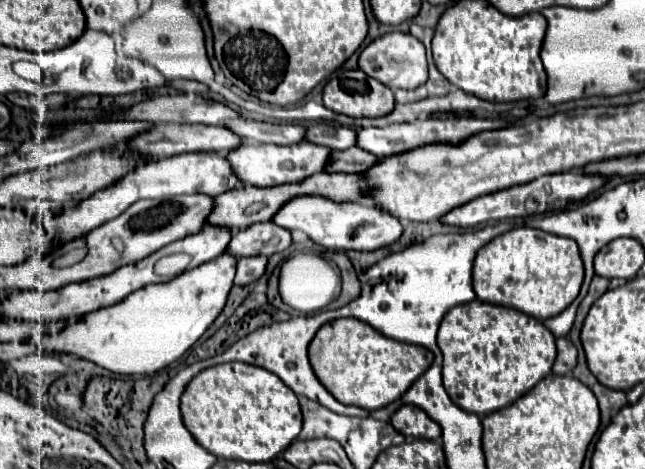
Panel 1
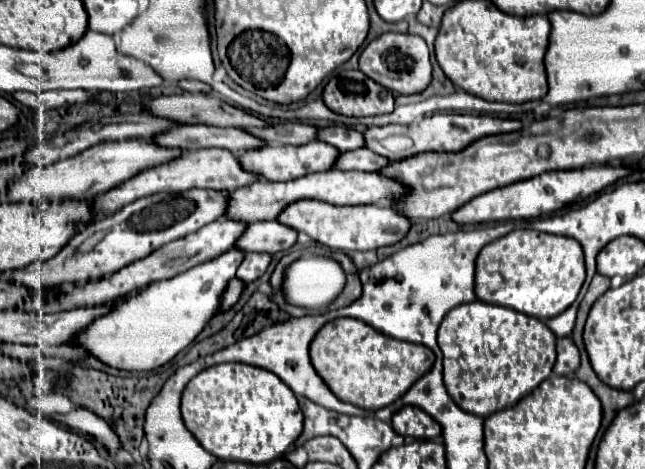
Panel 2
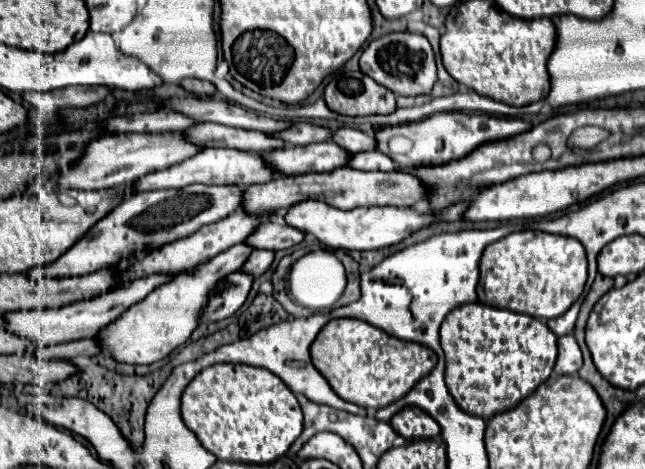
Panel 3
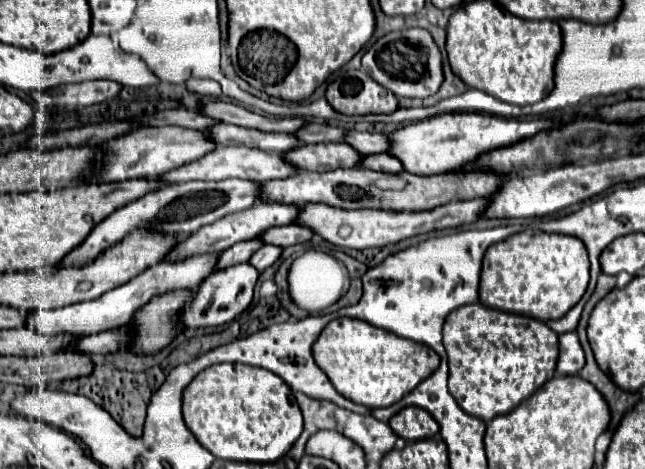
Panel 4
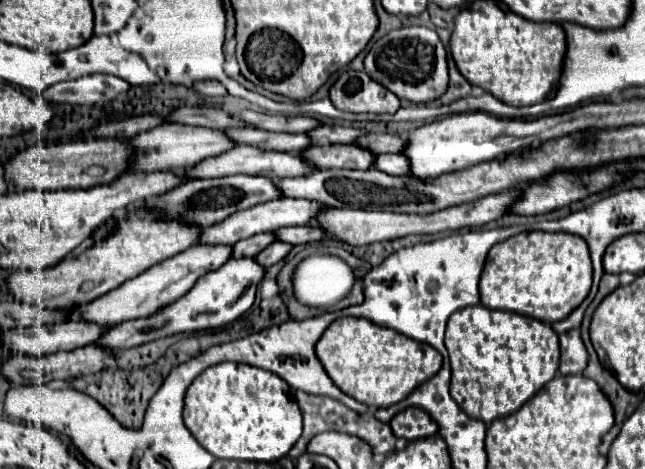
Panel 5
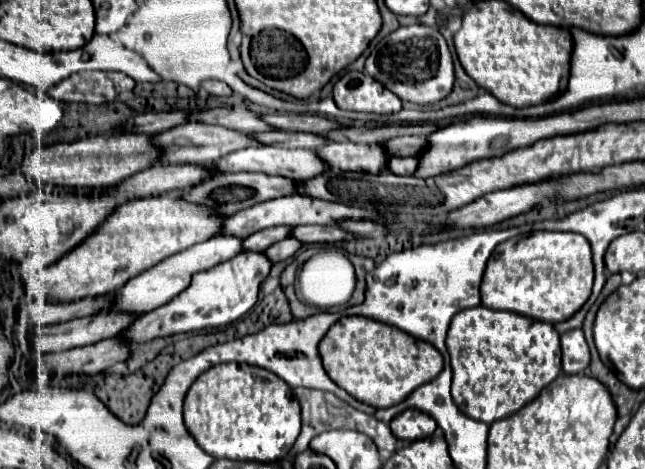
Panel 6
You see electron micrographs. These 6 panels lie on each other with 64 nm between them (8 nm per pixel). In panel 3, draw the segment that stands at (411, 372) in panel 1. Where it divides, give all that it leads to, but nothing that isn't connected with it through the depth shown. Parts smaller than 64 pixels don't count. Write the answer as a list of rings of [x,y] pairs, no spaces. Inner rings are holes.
[[[354,318],[330,320],[310,346],[310,354],[312,364],[320,370],[340,398],[368,410],[384,408],[406,396],[418,384],[418,380],[432,372],[438,360],[436,352],[430,348],[418,342],[394,338],[384,330]]]

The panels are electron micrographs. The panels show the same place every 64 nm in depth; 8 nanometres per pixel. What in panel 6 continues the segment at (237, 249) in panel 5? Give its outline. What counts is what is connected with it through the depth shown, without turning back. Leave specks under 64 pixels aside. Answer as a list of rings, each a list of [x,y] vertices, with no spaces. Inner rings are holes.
[[[272,226],[272,228],[264,228],[252,236],[248,236],[244,240],[244,250],[254,250],[254,252],[264,252],[266,248],[270,248],[272,244],[290,238],[292,236],[292,228],[288,226]]]

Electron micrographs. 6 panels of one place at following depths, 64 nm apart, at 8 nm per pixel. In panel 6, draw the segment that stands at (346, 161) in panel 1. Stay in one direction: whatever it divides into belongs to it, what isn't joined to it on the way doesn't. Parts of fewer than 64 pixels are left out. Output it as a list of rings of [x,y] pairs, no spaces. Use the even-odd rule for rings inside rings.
[[[390,156],[388,160],[388,170],[400,176],[412,176],[418,168],[418,158],[398,158],[398,156]]]

